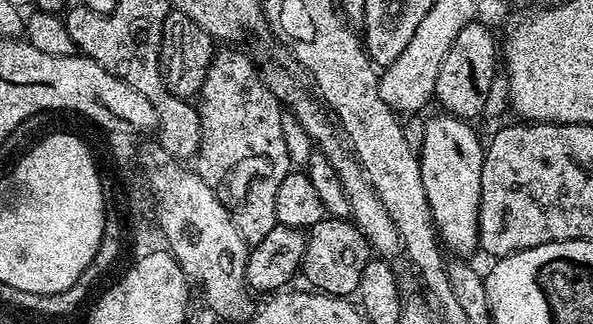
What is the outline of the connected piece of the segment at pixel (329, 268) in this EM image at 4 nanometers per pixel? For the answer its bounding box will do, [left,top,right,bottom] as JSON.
[300,217,374,297]

